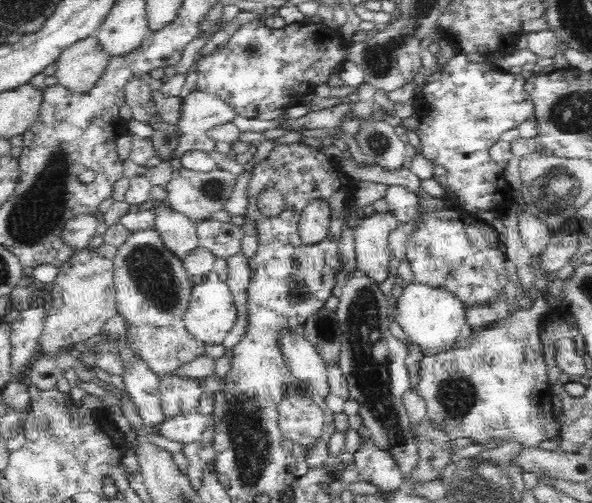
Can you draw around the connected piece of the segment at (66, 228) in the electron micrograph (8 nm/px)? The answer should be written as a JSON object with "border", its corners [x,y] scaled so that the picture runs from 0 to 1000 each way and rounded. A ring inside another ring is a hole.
{"border":[[[135,425],[117,435],[106,447],[103,481],[123,499],[150,497],[154,475],[162,465],[160,455],[166,439],[157,425]]]}

